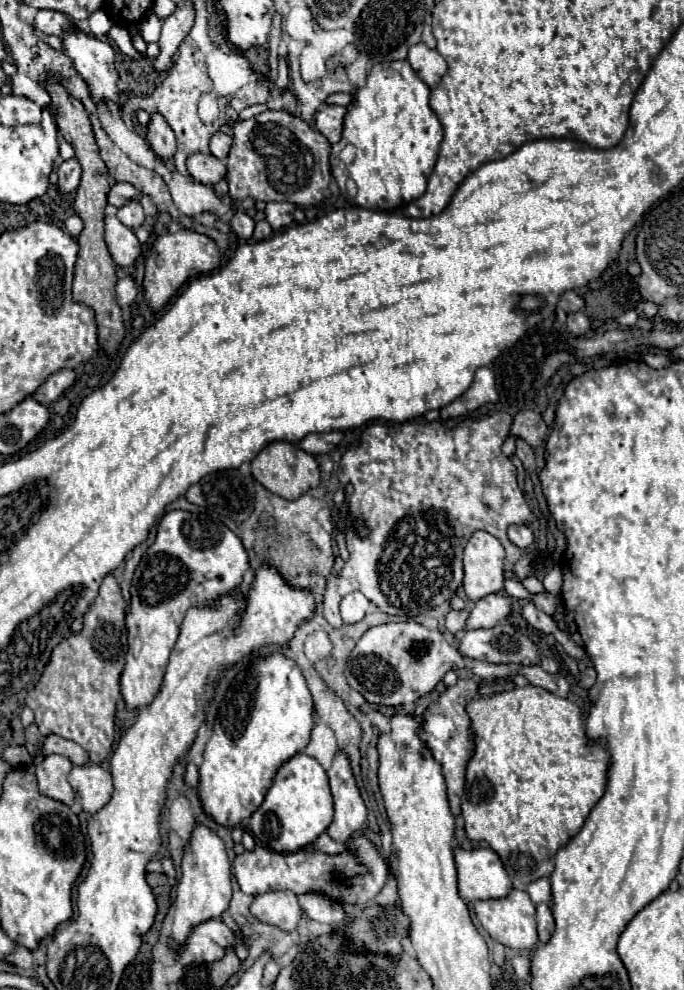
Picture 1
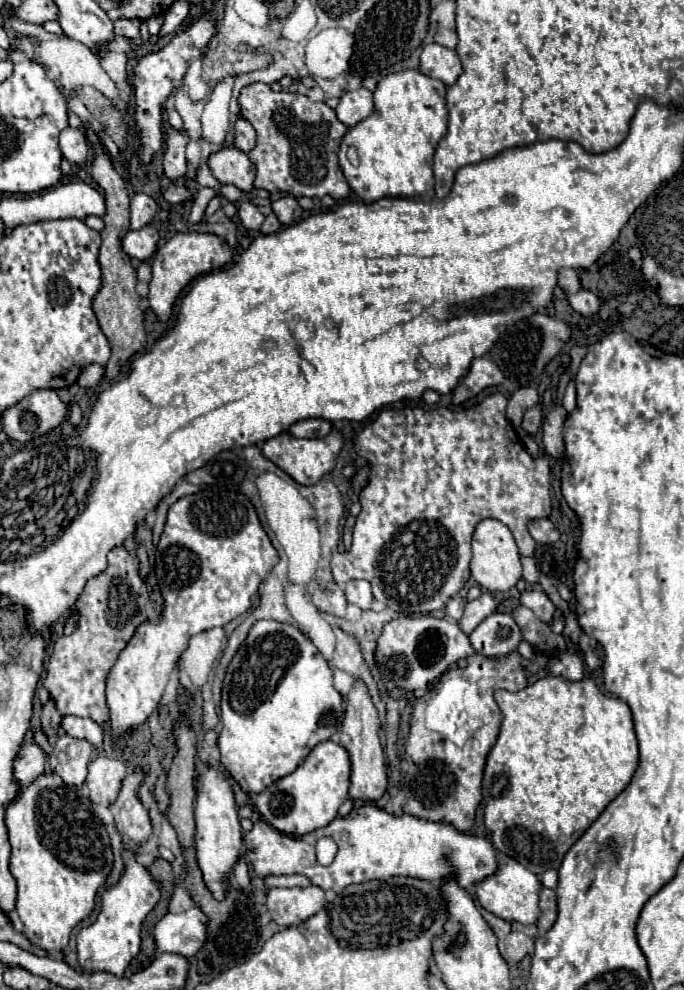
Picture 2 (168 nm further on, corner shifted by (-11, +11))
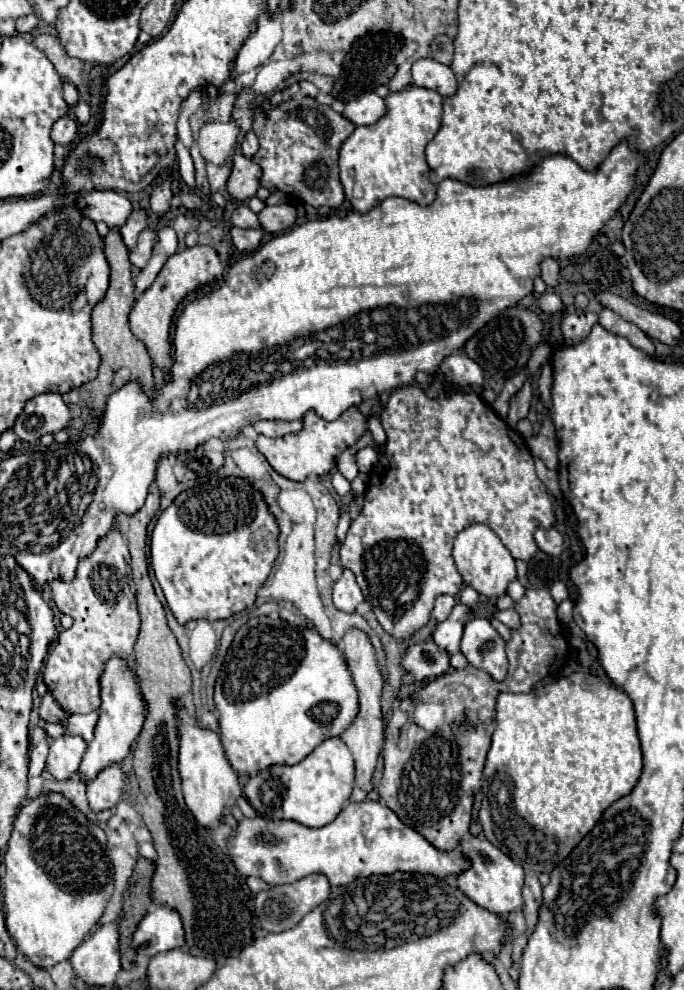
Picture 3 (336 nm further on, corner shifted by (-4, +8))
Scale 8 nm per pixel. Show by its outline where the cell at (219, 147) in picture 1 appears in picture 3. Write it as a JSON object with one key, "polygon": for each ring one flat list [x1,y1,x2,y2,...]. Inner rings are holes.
{"polygon":[[249,132,249,134,243,138,243,142,241,142,241,152,243,152,247,158,253,158,253,156,257,154,257,150,259,150,257,136,255,136,255,132]]}

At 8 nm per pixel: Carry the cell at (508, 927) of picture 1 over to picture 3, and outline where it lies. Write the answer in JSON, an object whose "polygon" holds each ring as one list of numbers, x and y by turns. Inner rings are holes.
{"polygon":[[465,836,459,842,459,850,469,860,469,868,457,876,457,886,465,896,495,914,509,914,523,906,523,868,519,864,515,864,507,854,499,852,499,848,495,848,487,838,479,836]]}

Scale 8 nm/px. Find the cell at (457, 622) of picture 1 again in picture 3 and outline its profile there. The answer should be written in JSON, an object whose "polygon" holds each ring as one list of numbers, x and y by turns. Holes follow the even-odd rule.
{"polygon":[[449,594,437,596,431,614,433,614,433,618,435,618,437,622,443,622,443,620,447,620,447,616,451,614,453,606,455,606,455,598,453,598,453,596,449,596]]}

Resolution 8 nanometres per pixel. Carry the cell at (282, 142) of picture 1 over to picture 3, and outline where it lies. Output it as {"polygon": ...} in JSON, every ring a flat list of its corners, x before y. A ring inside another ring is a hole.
{"polygon":[[307,96,279,104,269,116,259,112,253,122,253,132,257,134,261,148,253,156,253,162,263,168,261,184,269,190,279,188,285,194,301,198,313,208,341,206,345,196,337,176,337,158,343,140,347,140,353,130,355,124,351,124,351,120,335,112,331,106,323,106]]}

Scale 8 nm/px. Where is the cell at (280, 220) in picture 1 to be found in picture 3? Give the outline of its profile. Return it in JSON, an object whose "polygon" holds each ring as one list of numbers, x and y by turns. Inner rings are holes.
{"polygon":[[275,204,275,206,265,206,259,212,259,224,265,232,269,234,281,234,287,232,295,224,297,212,289,204]]}

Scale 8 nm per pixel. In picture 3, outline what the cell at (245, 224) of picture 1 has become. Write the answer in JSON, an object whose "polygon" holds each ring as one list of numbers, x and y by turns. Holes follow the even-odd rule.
{"polygon":[[239,204,237,210,233,212,231,216,231,222,233,226,239,226,239,228,245,228,245,230,251,230,251,228,259,228,259,220,257,220,257,214,251,212,247,208,247,204]]}

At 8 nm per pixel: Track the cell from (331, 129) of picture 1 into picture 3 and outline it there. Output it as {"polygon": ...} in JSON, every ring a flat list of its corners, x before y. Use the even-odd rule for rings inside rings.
{"polygon":[[367,92,351,100,345,106,343,116,349,118,355,126,369,126,369,124,375,124,379,118,383,118,385,112,387,112,385,100,379,98,375,92]]}

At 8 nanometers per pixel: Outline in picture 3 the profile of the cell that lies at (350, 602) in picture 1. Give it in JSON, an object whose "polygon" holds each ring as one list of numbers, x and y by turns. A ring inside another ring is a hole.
{"polygon":[[343,570,343,576,333,586,333,604,341,612,355,612,355,608,363,602,363,594,355,582,351,570]]}

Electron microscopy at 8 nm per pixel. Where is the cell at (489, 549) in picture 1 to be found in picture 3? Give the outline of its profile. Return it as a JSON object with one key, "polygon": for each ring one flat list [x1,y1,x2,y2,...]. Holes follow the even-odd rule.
{"polygon":[[471,524,461,530,453,542,453,560,457,572,463,576,463,582,475,588,479,594,489,598,499,598,507,592,507,586,515,580,515,560,511,552,503,546,499,536,485,524]]}

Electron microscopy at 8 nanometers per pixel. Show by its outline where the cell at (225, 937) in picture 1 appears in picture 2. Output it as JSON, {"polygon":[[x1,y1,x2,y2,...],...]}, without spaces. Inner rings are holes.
{"polygon":[[198,907,176,915,168,913,154,927,154,939,162,953,192,957,206,943,206,915]]}

